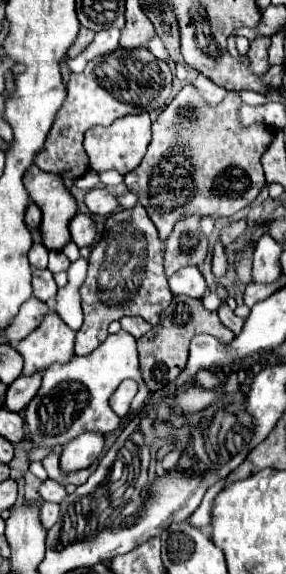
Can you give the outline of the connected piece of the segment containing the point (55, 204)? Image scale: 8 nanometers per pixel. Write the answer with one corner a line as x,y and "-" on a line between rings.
29,166
29,170
25,172
23,176
23,186
29,194
29,198
41,208
43,212
43,220
41,220
41,226
39,226
39,232
41,232
41,238
43,238
43,246
47,250
63,250
63,246
71,240
69,238
69,228
67,224
71,222
71,216
77,214
77,204
75,204
75,198
69,194
69,190
63,186
63,180
55,174
47,174
47,172
41,172
37,166

